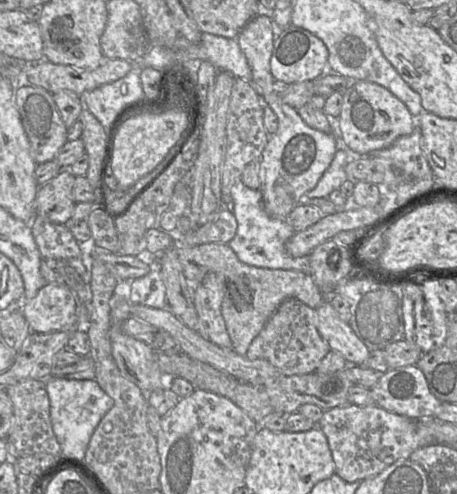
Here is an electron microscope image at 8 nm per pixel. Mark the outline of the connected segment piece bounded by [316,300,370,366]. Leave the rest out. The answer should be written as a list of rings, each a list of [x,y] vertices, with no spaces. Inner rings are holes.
[[[329,300],[316,308],[317,329],[332,351],[339,352],[348,365],[361,366],[370,355],[367,346],[357,337],[349,323],[339,317]]]

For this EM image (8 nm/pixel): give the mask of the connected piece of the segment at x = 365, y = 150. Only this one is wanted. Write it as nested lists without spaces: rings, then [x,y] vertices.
[[[355,81],[343,93],[341,113],[334,121],[334,134],[340,145],[349,150],[352,155],[369,155],[370,153],[390,147],[399,137],[411,134],[416,127],[416,119],[411,115],[406,105],[386,88],[368,81]]]

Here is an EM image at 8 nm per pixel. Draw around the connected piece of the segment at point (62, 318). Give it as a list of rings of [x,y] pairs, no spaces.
[[[46,282],[36,296],[22,301],[23,315],[31,332],[75,330],[77,298],[68,287]]]

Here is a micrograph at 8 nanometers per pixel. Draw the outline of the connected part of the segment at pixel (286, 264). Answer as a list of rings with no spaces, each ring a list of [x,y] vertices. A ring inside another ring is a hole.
[[[241,179],[237,180],[231,188],[231,210],[238,226],[228,245],[241,262],[255,267],[298,270],[310,274],[309,256],[294,257],[286,250],[286,242],[295,230],[286,218],[273,217],[265,211],[260,189],[251,189]]]

